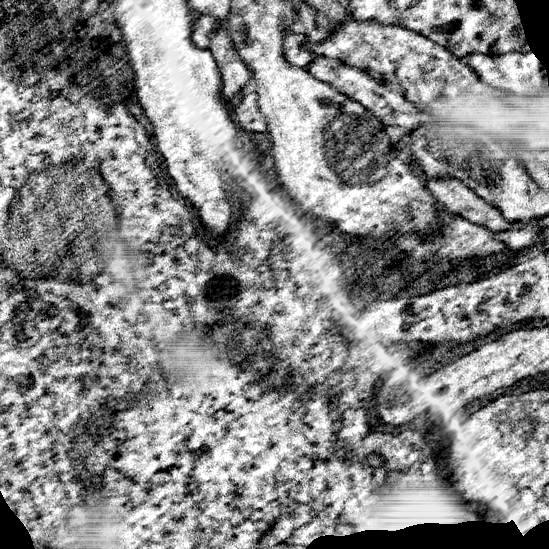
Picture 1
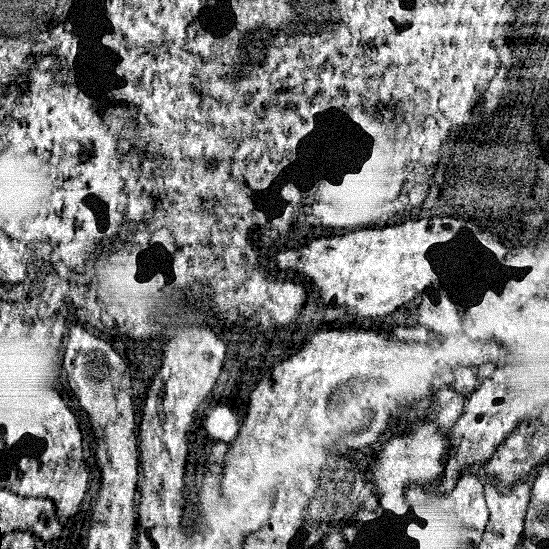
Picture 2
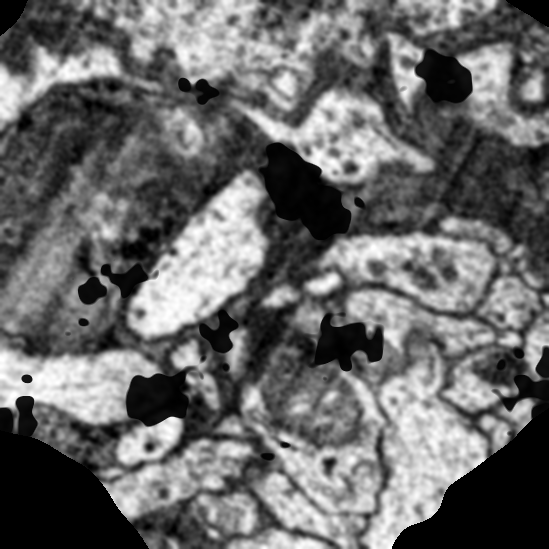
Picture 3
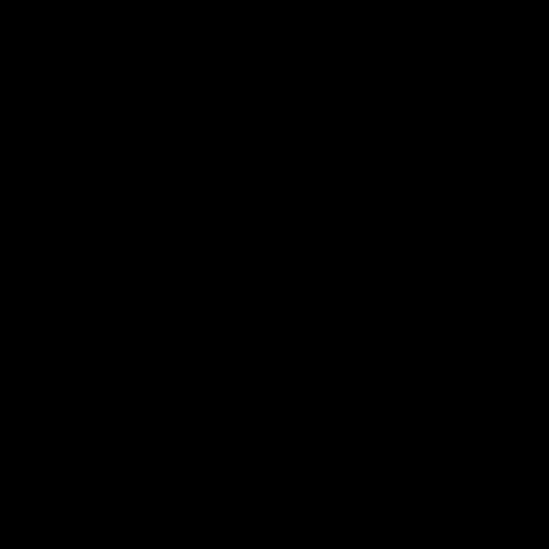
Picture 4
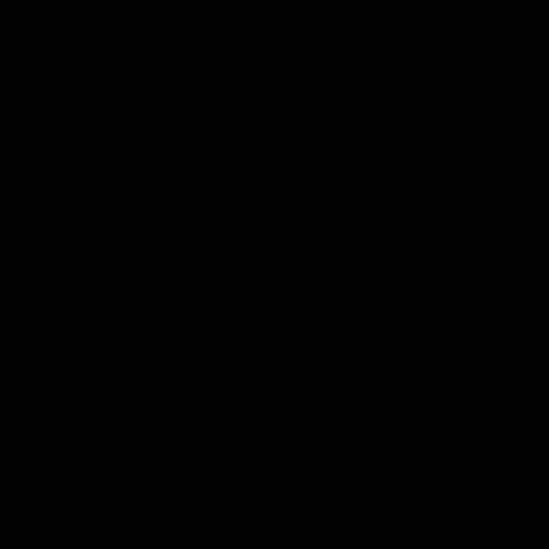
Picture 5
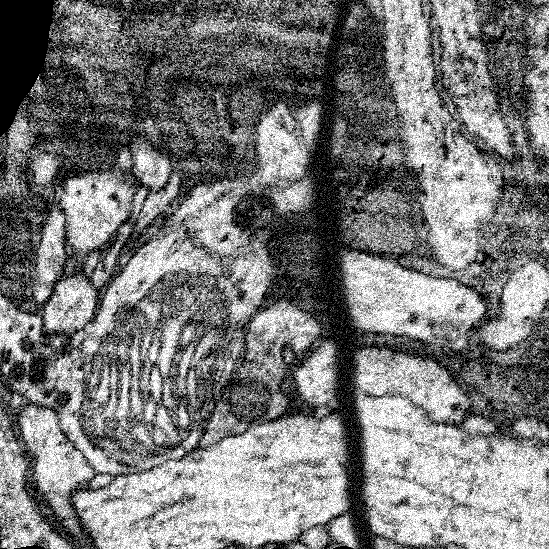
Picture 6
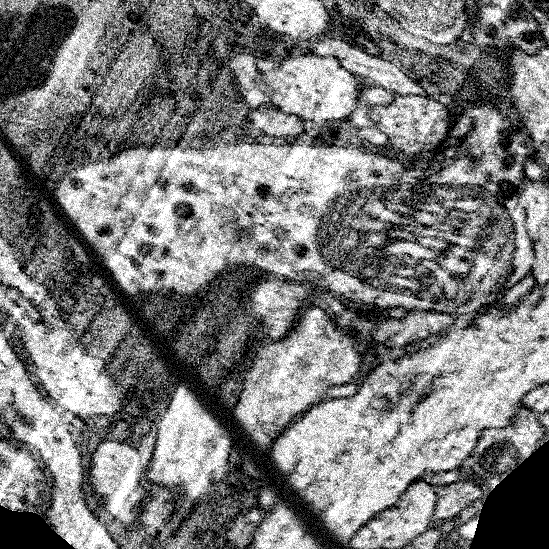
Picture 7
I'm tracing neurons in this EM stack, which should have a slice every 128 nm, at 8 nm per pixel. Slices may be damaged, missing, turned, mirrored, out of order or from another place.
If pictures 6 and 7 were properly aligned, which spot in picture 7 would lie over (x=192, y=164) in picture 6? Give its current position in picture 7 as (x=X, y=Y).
(x=247, y=131)

